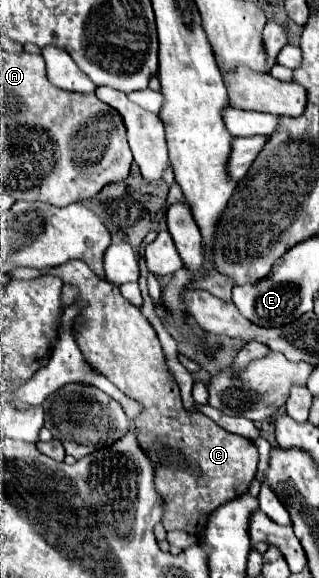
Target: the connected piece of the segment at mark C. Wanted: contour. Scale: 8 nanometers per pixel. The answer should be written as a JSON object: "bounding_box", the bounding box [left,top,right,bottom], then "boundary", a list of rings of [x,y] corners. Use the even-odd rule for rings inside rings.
{"bounding_box":[45,260,259,536],"boundary":[[[81,260],[45,270],[45,274],[55,274],[79,288],[79,298],[87,300],[87,308],[81,312],[85,326],[77,334],[77,344],[85,360],[143,408],[133,424],[139,448],[155,468],[155,490],[165,502],[161,520],[165,530],[169,532],[171,524],[183,522],[183,526],[175,528],[193,536],[199,530],[199,536],[203,536],[209,514],[221,504],[239,498],[249,488],[259,462],[257,446],[249,438],[223,430],[205,414],[183,408],[179,386],[165,362],[153,326],[139,308],[121,296],[115,284],[89,272],[89,266]]]}

